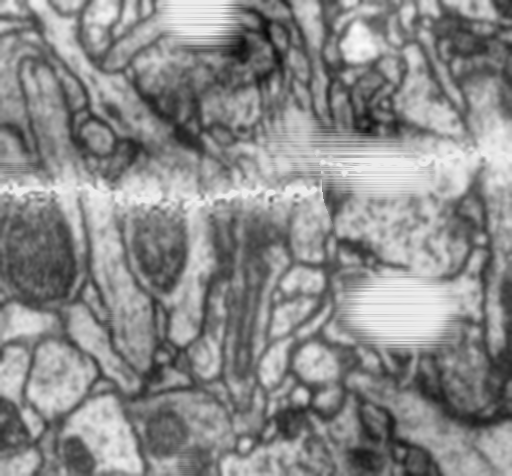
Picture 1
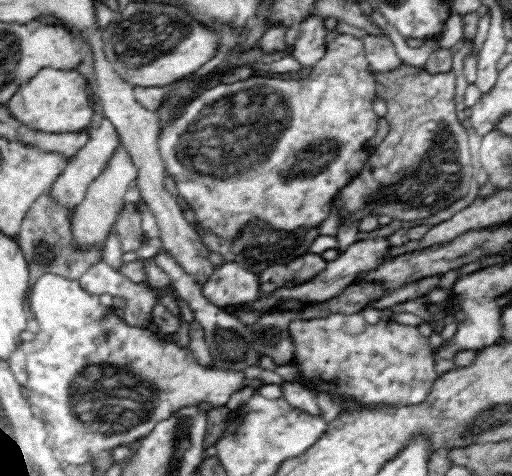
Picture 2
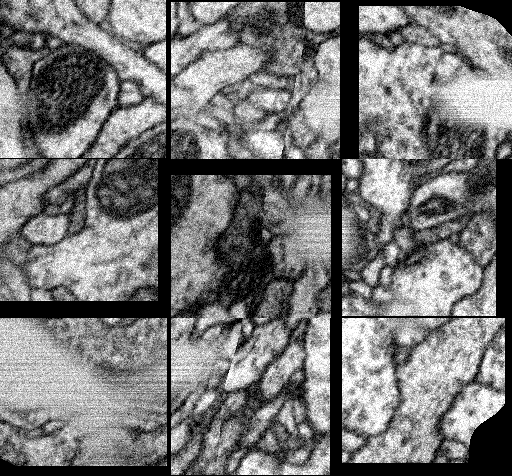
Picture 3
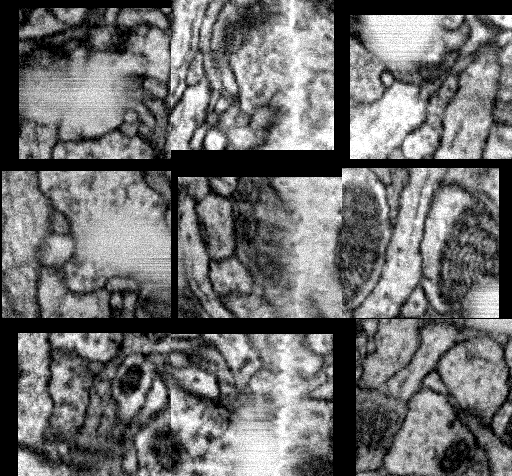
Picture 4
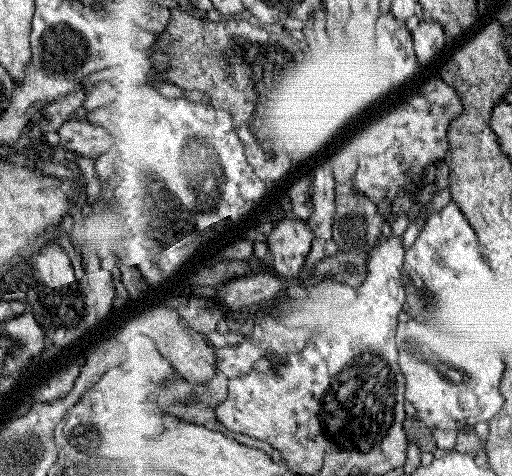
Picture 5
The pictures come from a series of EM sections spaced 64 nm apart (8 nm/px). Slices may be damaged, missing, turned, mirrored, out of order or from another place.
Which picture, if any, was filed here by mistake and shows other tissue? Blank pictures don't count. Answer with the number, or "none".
none

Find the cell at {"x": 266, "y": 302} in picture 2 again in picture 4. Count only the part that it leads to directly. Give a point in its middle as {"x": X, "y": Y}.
{"x": 178, "y": 128}

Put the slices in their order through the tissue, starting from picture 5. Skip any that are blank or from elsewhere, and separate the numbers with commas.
5, 2, 3, 4, 1

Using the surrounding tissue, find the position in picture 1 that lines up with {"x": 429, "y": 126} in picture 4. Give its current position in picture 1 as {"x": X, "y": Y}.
{"x": 86, "y": 116}

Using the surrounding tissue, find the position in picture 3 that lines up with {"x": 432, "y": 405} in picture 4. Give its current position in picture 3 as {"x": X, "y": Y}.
{"x": 197, "y": 6}

